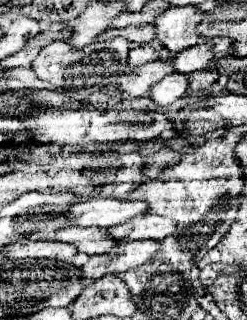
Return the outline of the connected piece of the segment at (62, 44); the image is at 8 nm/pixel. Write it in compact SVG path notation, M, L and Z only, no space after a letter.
M122 37L108 41L94 41L84 49L76 51L66 41L54 41L44 47L38 57L32 61L32 69L38 79L52 83L56 89L80 89L80 87L106 87L116 81L118 75L128 71L128 51L130 43Z

